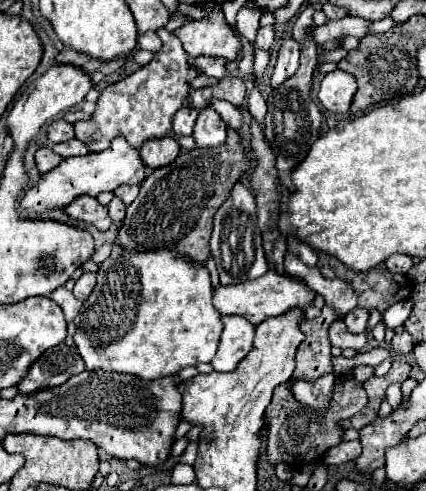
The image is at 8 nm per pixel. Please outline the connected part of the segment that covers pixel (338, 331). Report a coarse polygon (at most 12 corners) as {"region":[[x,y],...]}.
{"region":[[344,321],[330,325],[328,339],[332,347],[360,351],[366,333],[354,335]]}

